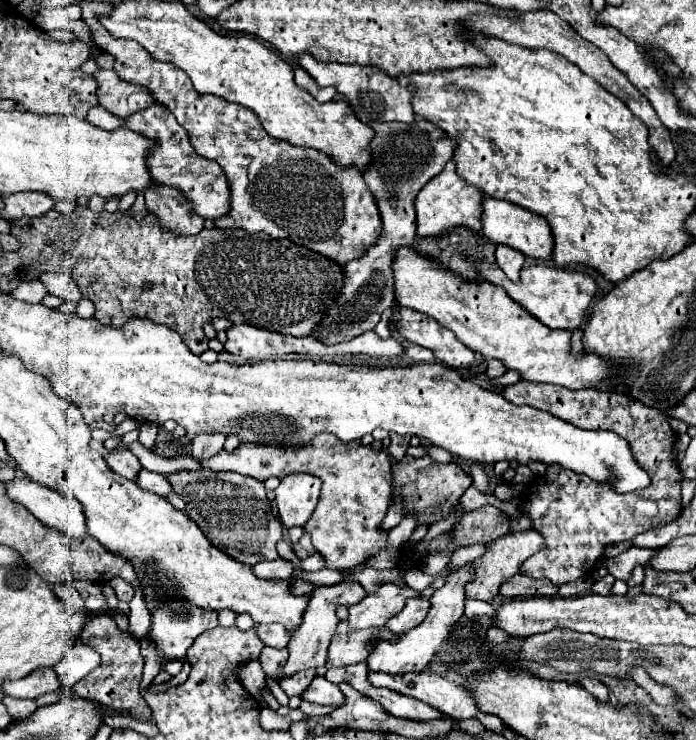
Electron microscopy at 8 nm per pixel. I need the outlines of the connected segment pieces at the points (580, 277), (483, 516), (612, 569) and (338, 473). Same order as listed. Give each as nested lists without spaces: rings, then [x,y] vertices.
[[[487,261],[475,263],[475,271],[479,271],[479,275],[485,281],[493,285],[501,285],[517,305],[521,305],[525,311],[529,311],[529,315],[539,319],[549,329],[567,329],[567,331],[577,329],[585,319],[585,311],[593,301],[593,295],[597,293],[597,285],[589,275],[567,269],[551,269],[547,265],[523,267],[521,277],[515,283],[509,281],[495,263],[487,263]]]
[[[483,505],[453,525],[451,537],[455,547],[467,547],[473,543],[489,543],[509,531],[509,521],[493,505]]]
[[[631,547],[631,549],[627,549],[625,553],[617,555],[615,559],[609,559],[609,561],[605,563],[605,565],[607,565],[607,573],[613,575],[615,579],[629,581],[633,567],[635,567],[637,563],[647,565],[653,557],[655,557],[655,549],[639,549],[639,547]]]
[[[319,433],[311,443],[289,449],[241,443],[233,453],[221,449],[211,459],[201,459],[199,463],[205,469],[235,471],[257,481],[267,481],[269,477],[281,479],[289,473],[309,473],[319,477],[323,481],[321,503],[315,507],[309,523],[305,523],[305,531],[311,535],[315,549],[329,569],[353,571],[387,545],[387,531],[379,529],[391,505],[391,461],[385,451],[375,451],[361,441],[345,443],[331,433]]]

